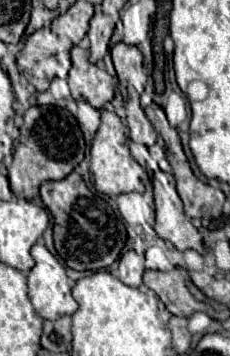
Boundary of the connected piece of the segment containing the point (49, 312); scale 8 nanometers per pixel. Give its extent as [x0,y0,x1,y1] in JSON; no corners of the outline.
[28,244,78,320]

